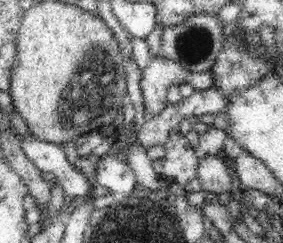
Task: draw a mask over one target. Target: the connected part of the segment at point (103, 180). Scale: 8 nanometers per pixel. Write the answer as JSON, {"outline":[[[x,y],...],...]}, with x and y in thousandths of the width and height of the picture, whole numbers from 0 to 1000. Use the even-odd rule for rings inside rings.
{"outline":[[[385,638],[346,663],[343,761],[375,770],[413,819],[459,811],[491,778],[484,733],[456,679],[442,663]]]}

